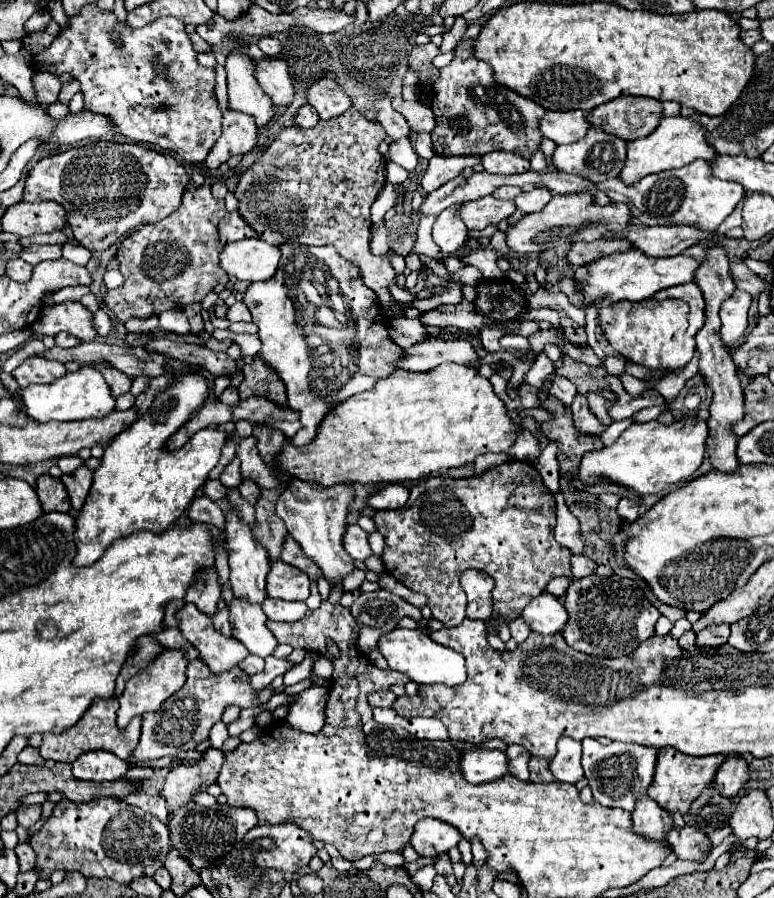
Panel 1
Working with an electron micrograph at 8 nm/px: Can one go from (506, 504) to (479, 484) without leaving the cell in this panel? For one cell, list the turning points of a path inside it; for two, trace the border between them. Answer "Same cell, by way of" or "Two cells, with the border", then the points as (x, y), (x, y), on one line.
Same cell, by way of (490, 497)

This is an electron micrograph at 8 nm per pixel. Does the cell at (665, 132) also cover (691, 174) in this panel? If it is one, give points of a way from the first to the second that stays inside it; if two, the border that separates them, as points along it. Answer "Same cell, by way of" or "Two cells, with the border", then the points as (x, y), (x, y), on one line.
Two cells, with the border (620, 176), (626, 185), (633, 185), (642, 177), (652, 173), (677, 169), (690, 165), (690, 163), (698, 159), (711, 160)

